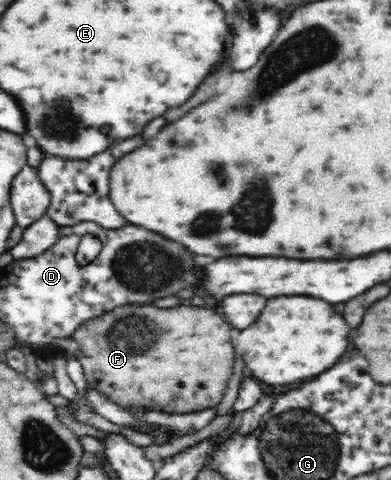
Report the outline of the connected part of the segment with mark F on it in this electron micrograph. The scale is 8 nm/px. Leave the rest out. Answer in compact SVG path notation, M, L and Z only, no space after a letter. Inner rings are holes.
M202 304L198 306L178 306L178 308L154 308L154 305L148 306L134 306L126 305L123 307L116 307L107 313L100 315L99 317L92 318L90 321L84 322L72 339L77 343L79 353L74 358L80 362L82 369L84 369L84 377L86 377L86 389L98 391L100 395L108 397L109 402L114 402L117 406L120 406L123 410L131 413L132 410L137 412L165 412L168 414L174 413L194 413L202 412L202 410L214 409L222 400L224 396L224 390L228 388L228 382L230 376L232 376L232 366L234 366L234 343L233 338L235 333L230 331L230 324L224 322L224 318L216 312L212 312L211 309L207 309Z

